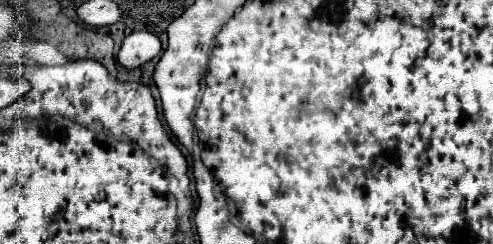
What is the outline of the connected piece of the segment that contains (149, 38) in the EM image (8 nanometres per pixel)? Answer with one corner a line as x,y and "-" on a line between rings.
131,32
123,40
123,46
117,54
117,62
121,60
121,66
125,66
127,70
133,70
159,54
161,54
161,42
157,36
149,32

